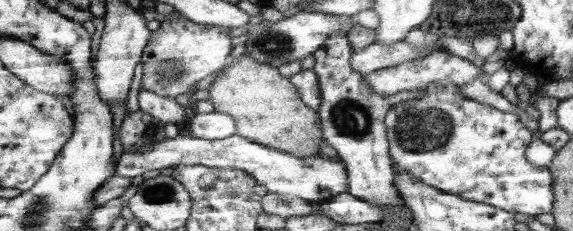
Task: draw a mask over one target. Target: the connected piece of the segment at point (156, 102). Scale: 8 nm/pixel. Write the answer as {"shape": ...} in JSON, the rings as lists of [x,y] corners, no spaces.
{"shape":[[[140,88],[138,103],[143,112],[159,119],[165,125],[174,124],[175,122],[181,123],[191,114],[191,109],[179,105],[175,99],[159,96],[144,88]]]}

